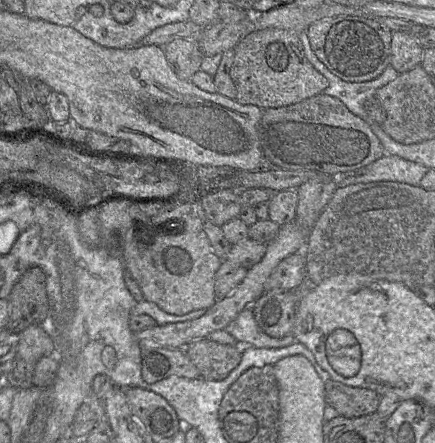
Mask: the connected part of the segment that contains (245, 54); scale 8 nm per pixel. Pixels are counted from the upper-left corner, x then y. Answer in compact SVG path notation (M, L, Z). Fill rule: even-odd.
M284 29L257 30L245 36L233 48L230 76L237 92L235 100L266 109L288 106L321 94L328 87L328 80L313 67L302 48L298 33Z

